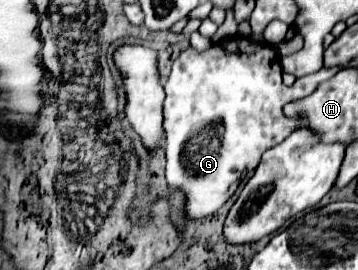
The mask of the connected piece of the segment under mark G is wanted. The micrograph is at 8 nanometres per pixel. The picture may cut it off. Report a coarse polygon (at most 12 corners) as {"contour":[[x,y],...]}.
{"contour":[[247,37],[187,47],[165,81],[167,183],[183,217],[219,211],[303,121]]}

